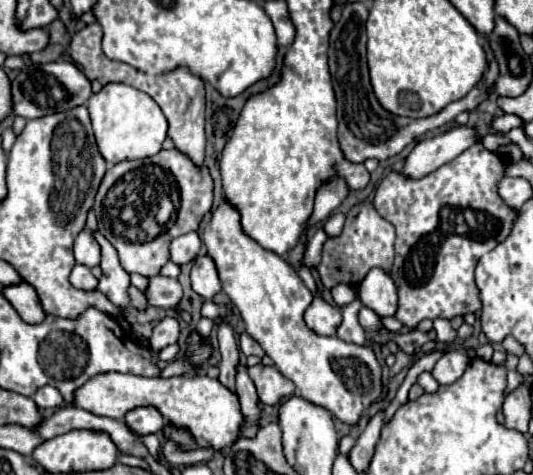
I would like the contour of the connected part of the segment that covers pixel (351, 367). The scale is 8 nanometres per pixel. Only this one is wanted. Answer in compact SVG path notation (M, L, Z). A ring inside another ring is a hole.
M223 199L223 203L211 213L211 221L205 227L203 233L203 243L207 247L207 253L217 265L219 279L223 285L223 291L229 295L229 299L237 305L241 319L245 323L245 331L263 347L263 351L273 359L275 367L295 383L297 395L303 397L305 401L319 405L327 409L333 417L347 425L357 425L363 411L371 407L371 403L381 395L383 383L381 383L381 365L369 345L353 345L345 343L339 337L321 337L313 333L305 321L303 313L313 301L313 293L303 285L299 279L297 271L279 255L273 251L263 249L255 239L251 239L243 227L241 227L241 215Z

